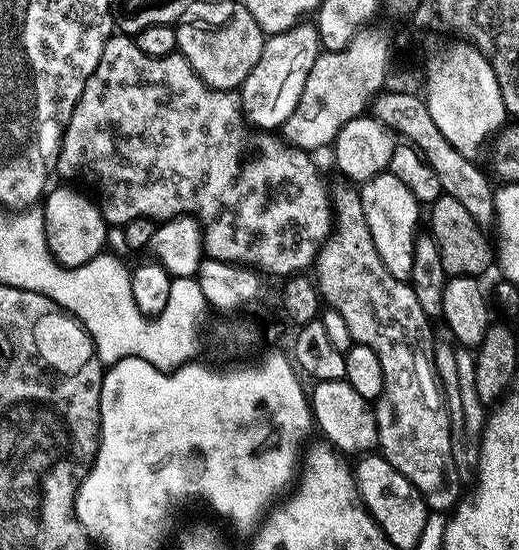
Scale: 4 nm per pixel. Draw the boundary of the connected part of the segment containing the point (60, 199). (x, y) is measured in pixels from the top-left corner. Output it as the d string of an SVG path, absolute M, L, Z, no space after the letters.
M74 185L62 186L66 187L58 187L55 191L47 190L44 195L42 216L46 222L46 240L48 249L58 263L63 263L66 267L79 267L92 261L92 257L103 254L107 246L108 224L106 218L102 216L101 207L85 190L77 191L74 188L77 186Z

